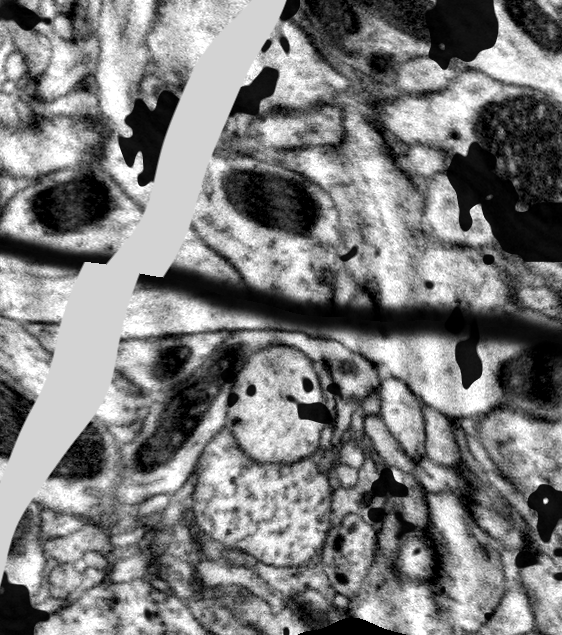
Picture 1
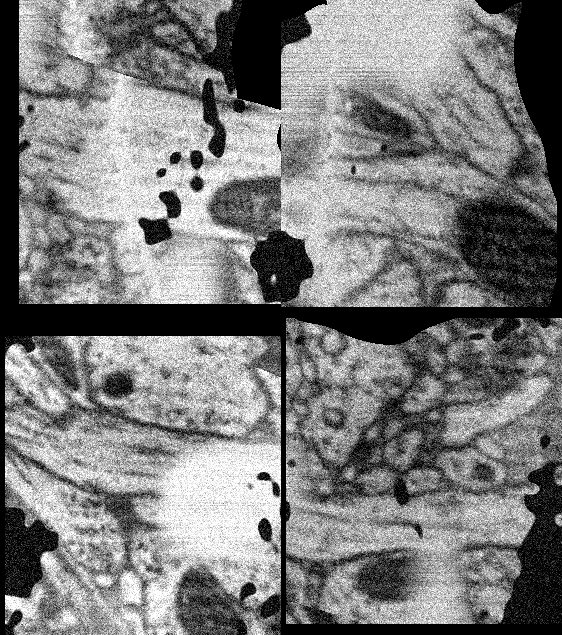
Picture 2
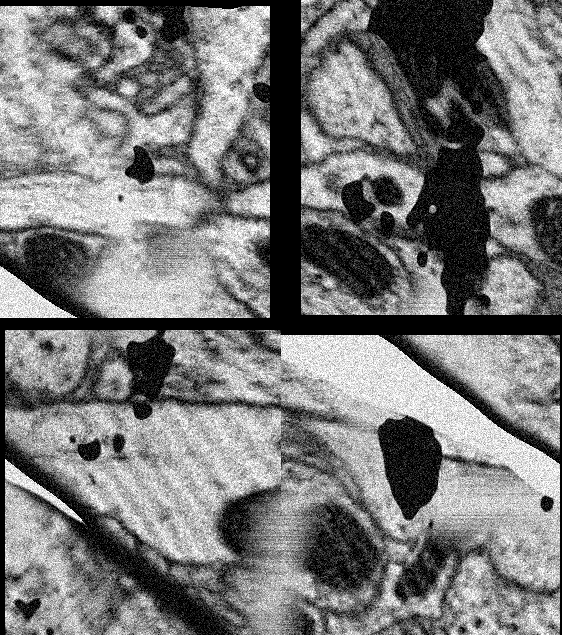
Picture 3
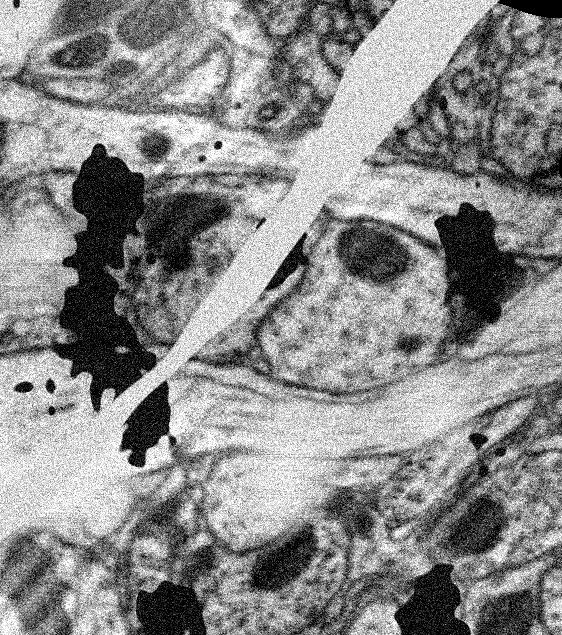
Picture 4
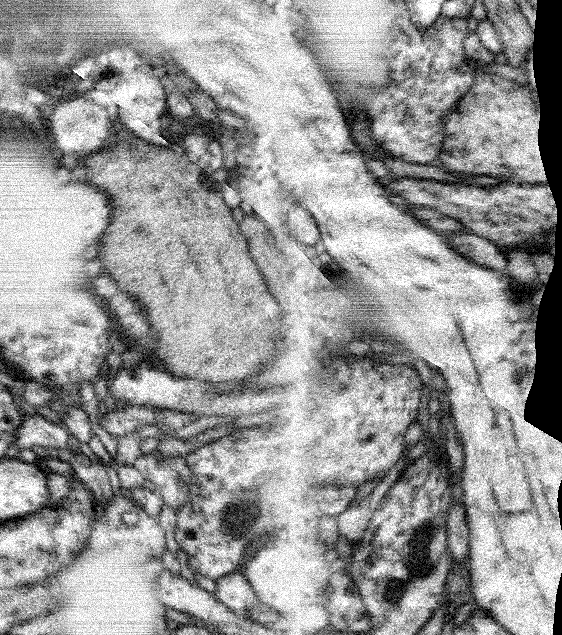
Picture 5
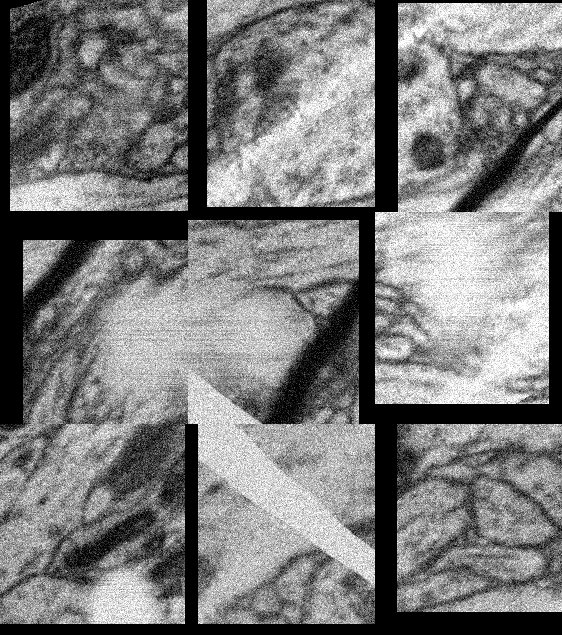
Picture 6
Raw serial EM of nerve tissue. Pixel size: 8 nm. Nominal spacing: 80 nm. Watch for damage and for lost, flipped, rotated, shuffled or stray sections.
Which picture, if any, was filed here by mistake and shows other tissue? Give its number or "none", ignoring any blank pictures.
5

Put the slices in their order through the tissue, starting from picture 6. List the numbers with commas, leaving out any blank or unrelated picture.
6, 2, 4, 3, 1

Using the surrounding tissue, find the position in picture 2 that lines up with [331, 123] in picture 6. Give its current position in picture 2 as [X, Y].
[226, 380]

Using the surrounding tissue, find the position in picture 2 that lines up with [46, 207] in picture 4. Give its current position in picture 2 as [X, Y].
[382, 260]

